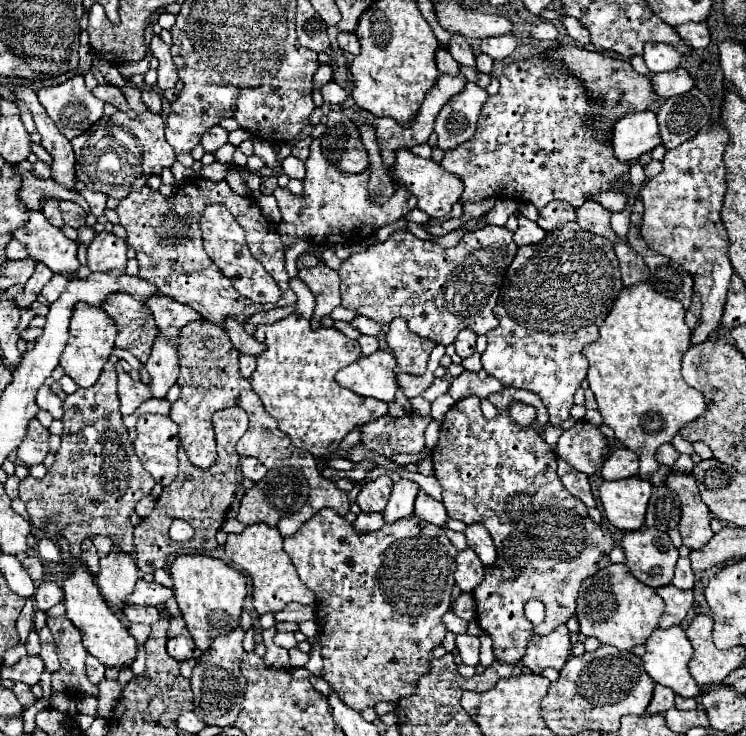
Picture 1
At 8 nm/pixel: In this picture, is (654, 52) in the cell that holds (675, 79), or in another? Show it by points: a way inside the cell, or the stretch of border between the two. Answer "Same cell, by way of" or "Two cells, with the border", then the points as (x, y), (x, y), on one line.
Two cells, with the border (652, 75), (660, 72), (669, 72), (670, 70), (676, 70), (676, 68), (679, 67)

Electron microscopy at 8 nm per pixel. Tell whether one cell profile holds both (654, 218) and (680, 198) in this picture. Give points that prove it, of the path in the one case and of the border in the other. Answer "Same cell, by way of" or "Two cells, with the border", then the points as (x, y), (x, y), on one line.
Same cell, by way of (666, 204)

